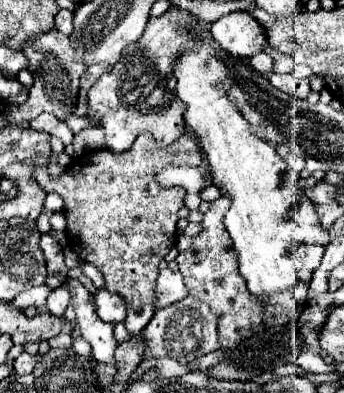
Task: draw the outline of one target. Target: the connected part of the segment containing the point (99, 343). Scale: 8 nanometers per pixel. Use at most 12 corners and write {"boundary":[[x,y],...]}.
{"boundary":[[78,280],[64,286],[74,298],[80,334],[92,358],[114,364],[114,324],[100,322],[90,292]]}

